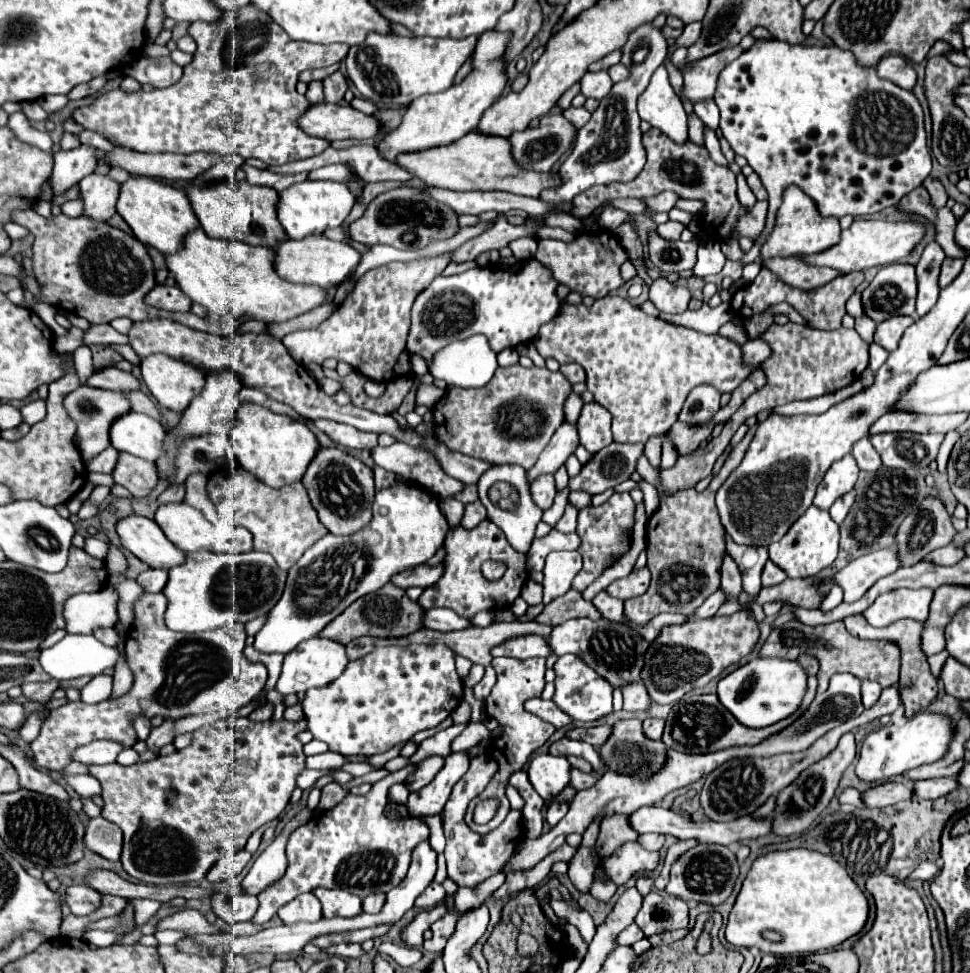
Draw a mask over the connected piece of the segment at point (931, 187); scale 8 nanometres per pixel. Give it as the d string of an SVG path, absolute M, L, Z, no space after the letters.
M927 178L923 186L927 188L927 192L929 192L931 200L933 200L933 208L943 208L945 202L947 202L947 194L945 194L943 186L939 184L939 180L935 180L935 178Z

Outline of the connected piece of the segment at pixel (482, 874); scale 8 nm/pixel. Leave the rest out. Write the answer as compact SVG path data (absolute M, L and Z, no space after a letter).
M487 754L475 756L471 760L471 766L465 772L465 776L453 786L453 792L445 804L443 828L445 828L445 838L447 838L447 846L445 846L447 874L459 886L477 886L481 880L501 872L501 868L505 868L505 864L509 862L509 856L513 856L513 852L517 850L521 838L525 838L523 814L519 810L509 810L507 818L501 822L501 826L487 832L485 836L473 832L465 824L465 812L467 812L469 802L485 790L487 782L495 776L495 772L497 772L497 762L491 756L487 756Z

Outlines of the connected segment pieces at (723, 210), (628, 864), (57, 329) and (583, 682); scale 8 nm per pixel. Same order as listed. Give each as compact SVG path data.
M651 128L649 132L643 134L643 144L647 150L647 162L641 174L631 180L631 182L617 182L617 184L599 184L583 194L579 194L573 200L573 214L577 218L587 216L593 212L597 206L601 206L605 200L613 198L649 198L657 196L665 190L677 192L681 198L697 198L705 200L705 208L701 210L701 220L703 220L703 230L713 236L715 240L727 240L733 236L733 230L737 228L739 232L761 232L765 226L765 216L767 216L767 202L757 202L751 210L745 210L737 196L735 196L735 174L729 168L717 166L705 148L695 146L691 142L687 144L675 144L669 140L661 130Z
M629 842L621 850L617 850L609 860L605 860L605 872L617 886L621 886L631 876L639 876L641 872L653 870L657 862L657 852L647 852L637 842Z
M39 303L33 309L34 312L49 326L54 336L64 336L68 334L68 330L57 324L55 316L57 308L47 303Z
M565 654L555 662L555 696L553 702L573 720L581 720L581 722L593 722L597 718L607 716L609 712L613 712L613 704L611 704L611 692L613 686L597 676L597 672L593 672L593 668L589 668L589 664L585 664L585 660L581 660L575 654Z

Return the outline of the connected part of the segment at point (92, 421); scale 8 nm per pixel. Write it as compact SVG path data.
M79 386L77 390L73 390L65 396L63 408L67 410L69 418L75 420L75 424L77 424L79 438L81 438L81 454L85 460L89 460L91 456L99 454L101 450L105 450L109 446L109 426L117 416L129 412L129 400L125 396L121 396L119 392Z

